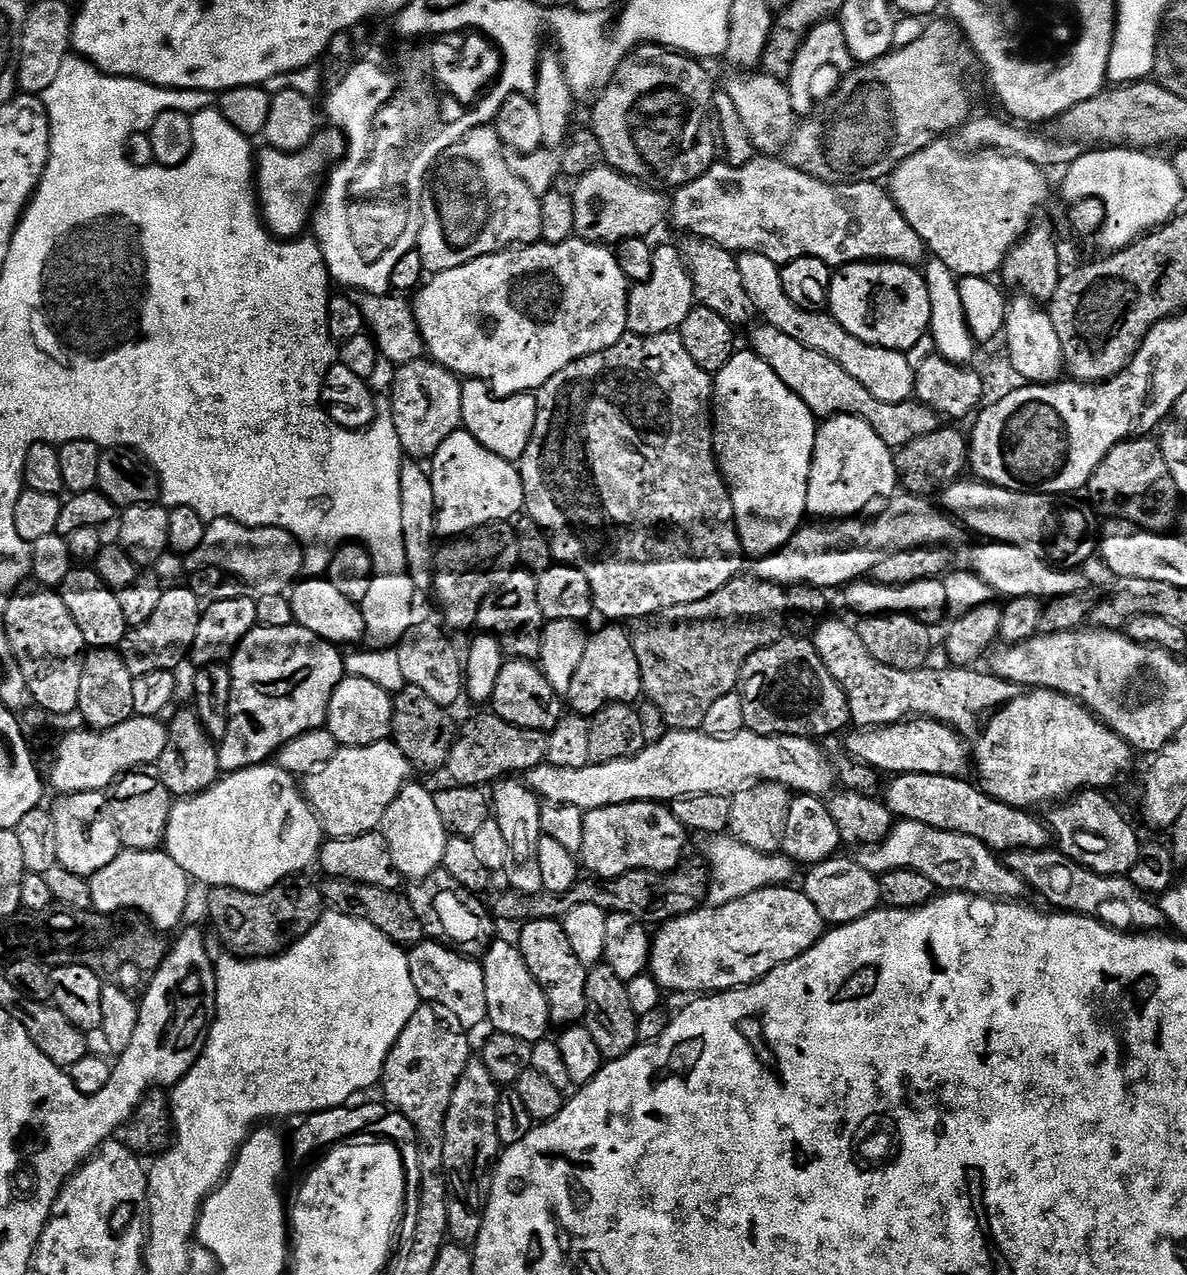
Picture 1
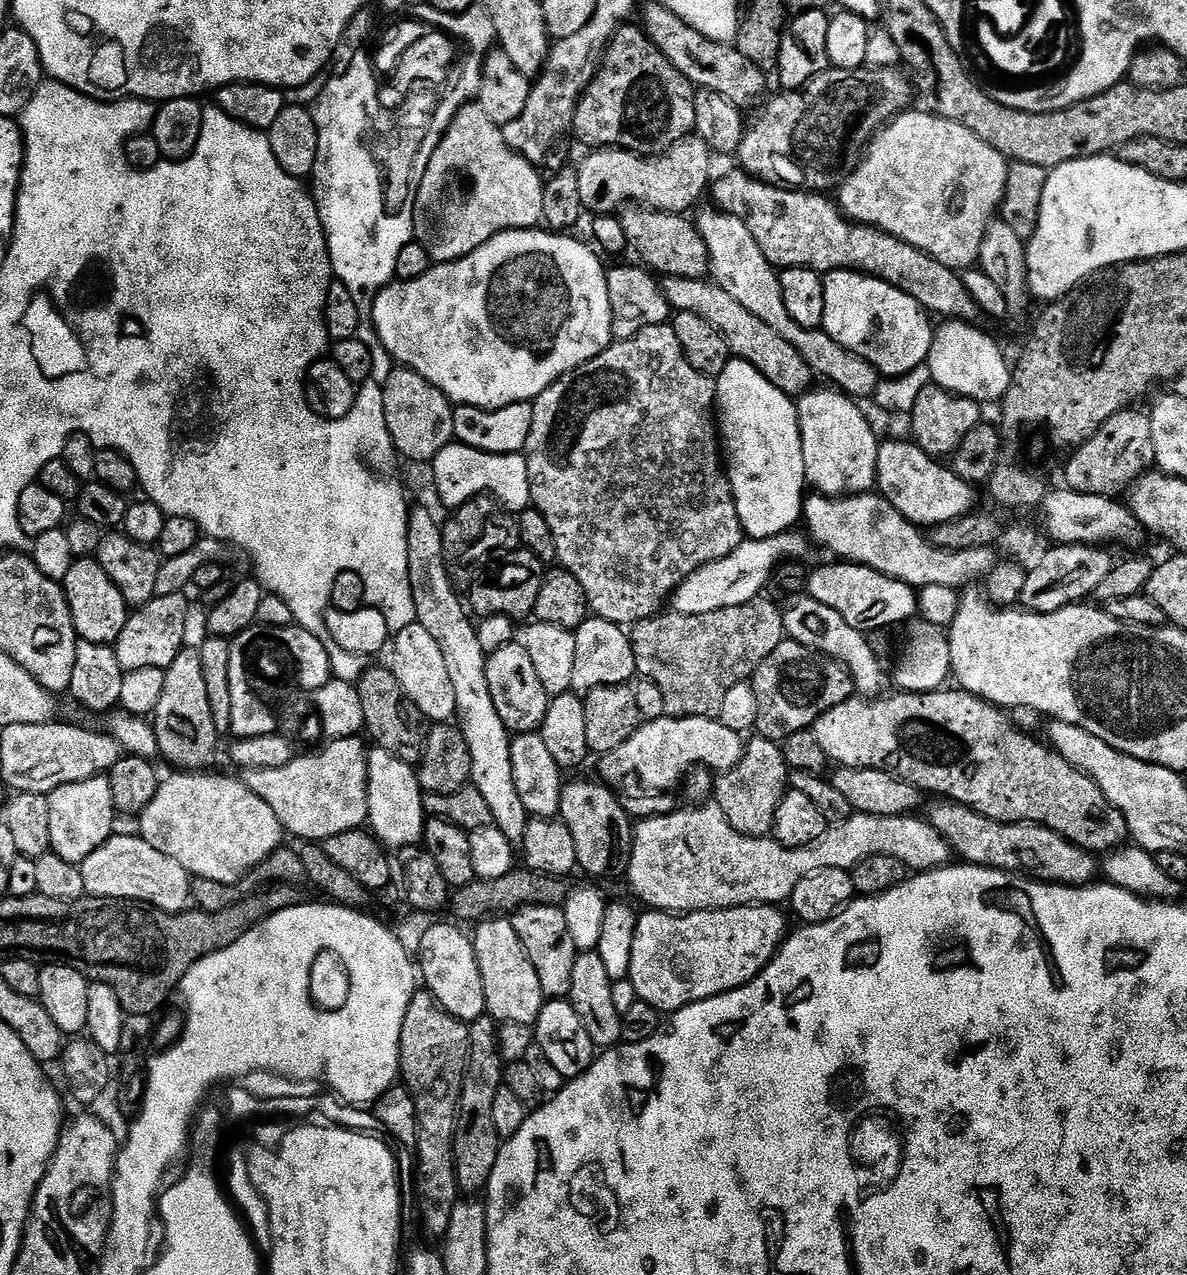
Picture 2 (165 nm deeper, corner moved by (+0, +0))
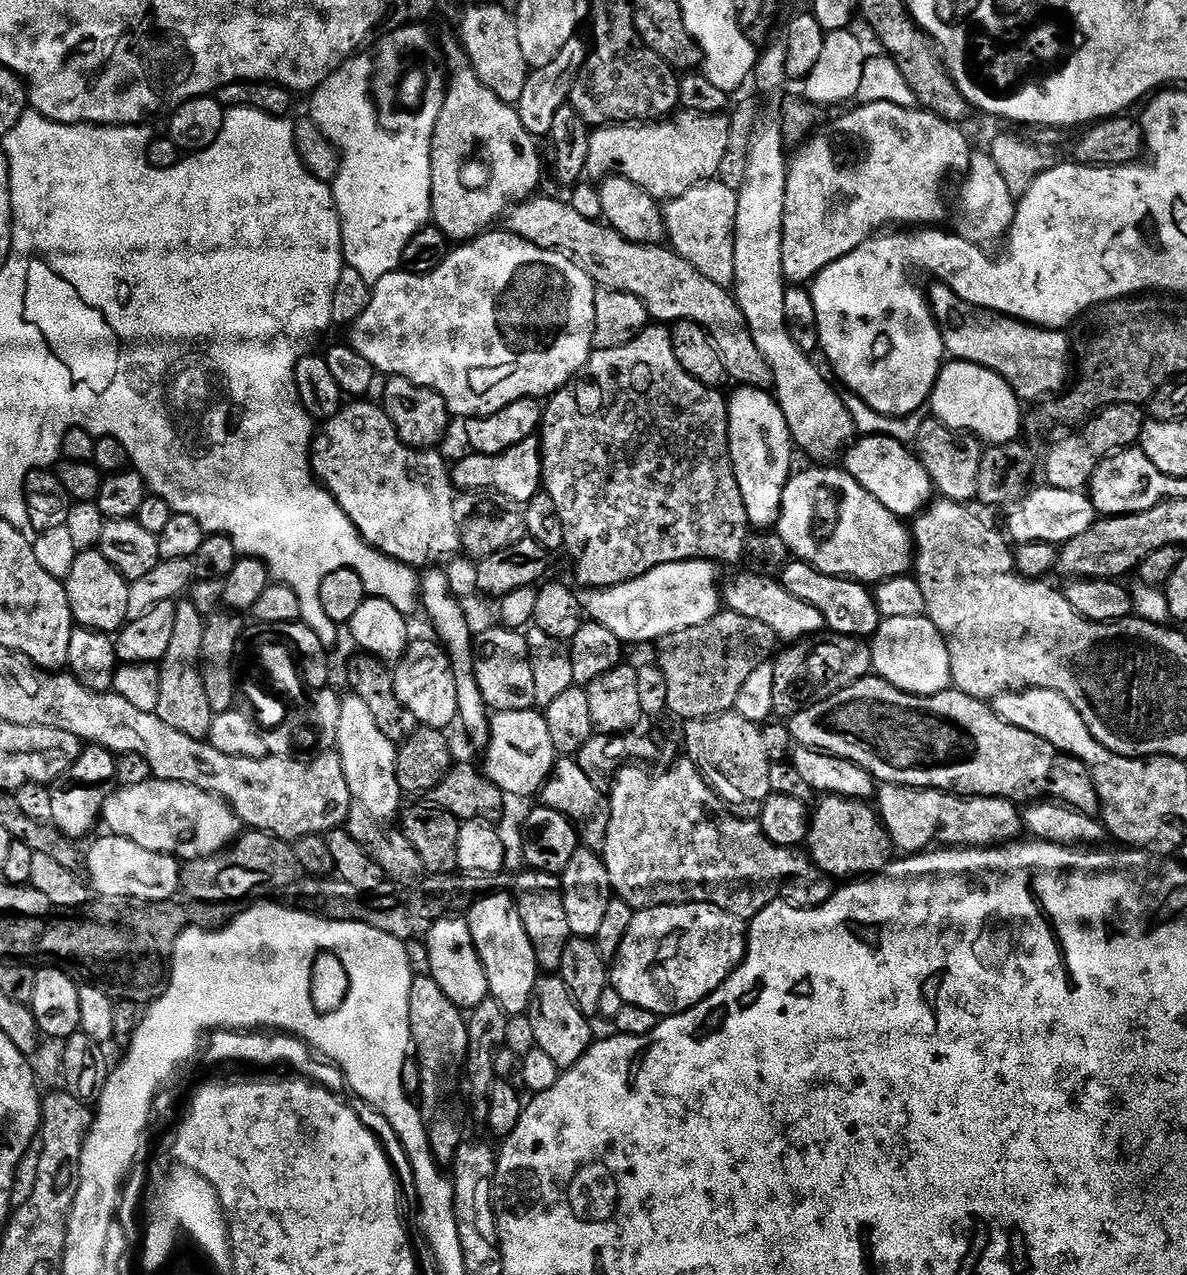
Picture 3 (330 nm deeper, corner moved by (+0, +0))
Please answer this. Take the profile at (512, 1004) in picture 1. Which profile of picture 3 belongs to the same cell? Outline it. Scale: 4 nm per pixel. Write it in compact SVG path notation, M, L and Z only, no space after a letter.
M503 890L485 894L467 909L466 919L478 958L486 970L488 995L495 998L509 1016L525 1015L532 1004L532 995L541 971L536 964L534 946L530 946L526 926L522 926L515 899L511 895L508 897Z

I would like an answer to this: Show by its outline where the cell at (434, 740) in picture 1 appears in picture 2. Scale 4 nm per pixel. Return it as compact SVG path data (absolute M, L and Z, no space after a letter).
M370 666L354 685L362 702L364 728L367 734L369 732L372 735L371 743L394 754L399 760L419 761L424 753L430 721L422 714L422 710L418 710L418 706L414 706L414 702L404 699L398 678L394 678L391 667Z

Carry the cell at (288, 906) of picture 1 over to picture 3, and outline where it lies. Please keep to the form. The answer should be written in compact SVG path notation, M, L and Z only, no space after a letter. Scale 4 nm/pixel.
M248 830L231 846L222 852L216 852L206 858L187 861L180 869L180 886L183 895L190 900L201 900L207 904L227 905L227 900L236 900L240 896L240 888L244 892L256 892L259 888L277 888L283 890L289 884L301 879L300 863L294 854L292 844L271 836L268 832Z

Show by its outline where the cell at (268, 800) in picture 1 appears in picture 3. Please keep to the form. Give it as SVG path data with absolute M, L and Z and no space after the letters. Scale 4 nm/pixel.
M150 779L141 784L120 786L104 804L102 824L111 835L138 842L142 850L175 856L181 862L222 852L241 835L236 813L220 799L182 782Z

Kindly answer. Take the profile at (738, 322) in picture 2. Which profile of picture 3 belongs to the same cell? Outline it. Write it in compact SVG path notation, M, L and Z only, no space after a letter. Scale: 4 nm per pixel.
M537 194L531 200L517 204L507 213L507 220L506 228L512 235L520 236L526 242L539 248L571 256L580 267L585 268L597 285L637 296L646 306L648 315L653 321L689 320L698 322L698 326L706 329L712 336L712 341L718 346L718 354L722 354L726 374L733 385L765 390L773 387L774 374L768 363L762 358L758 346L754 346L754 338L750 334L742 310L736 304L735 295L729 289L710 282L710 278L698 274L698 270L694 270L694 266L690 266L690 262L686 262L679 254L672 251L671 247L630 242L626 238L622 238L622 234L618 234L613 228L605 226L600 220L582 218L582 214L578 214L578 210L574 210L574 206L567 199L551 200L550 197L543 196L543 194Z

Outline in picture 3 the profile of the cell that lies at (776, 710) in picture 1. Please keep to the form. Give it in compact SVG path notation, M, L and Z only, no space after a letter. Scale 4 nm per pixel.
M829 631L827 634L807 637L785 648L788 649L784 653L781 651L772 664L774 713L780 718L796 716L802 710L846 690L846 686L864 679L872 672L872 645L867 639L858 636L843 636Z

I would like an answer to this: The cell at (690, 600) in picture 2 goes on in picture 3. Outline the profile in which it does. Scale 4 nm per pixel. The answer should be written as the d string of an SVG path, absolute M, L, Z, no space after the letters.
M711 560L670 562L625 584L585 591L582 603L587 619L591 623L606 626L610 634L620 639L621 645L648 644L651 640L659 642L678 630L690 630L690 626L702 626L702 622L710 622L710 618L714 618L722 611L722 588L721 585L716 585L716 571L718 571L717 565Z

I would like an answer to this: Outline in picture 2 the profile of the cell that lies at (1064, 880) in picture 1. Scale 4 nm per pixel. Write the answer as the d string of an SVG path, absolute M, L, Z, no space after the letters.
M936 802L936 805L926 813L929 824L946 838L946 842L952 847L953 853L961 861L976 864L980 868L997 868L1000 872L1013 874L1024 873L1033 880L1043 880L1046 884L1070 884L1083 886L1093 883L1098 876L1098 860L1093 853L1085 848L1078 847L1074 842L1062 838L1054 830L1050 830L1045 824L1003 824L994 822L982 814L978 814L972 808L964 804L951 802Z

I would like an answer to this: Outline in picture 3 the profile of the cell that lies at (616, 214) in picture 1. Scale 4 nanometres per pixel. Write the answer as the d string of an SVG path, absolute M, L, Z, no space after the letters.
M677 111L671 118L659 122L613 122L597 128L590 135L590 158L586 158L586 176L589 181L599 182L607 176L630 178L642 190L646 190L658 202L667 202L686 194L694 186L719 177L722 157L730 146L732 125L727 115L698 114Z

